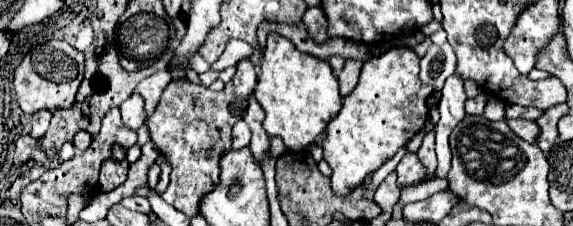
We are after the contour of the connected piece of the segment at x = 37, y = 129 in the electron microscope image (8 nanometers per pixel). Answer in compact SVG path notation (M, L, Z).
M38 111L32 115L32 129L30 129L30 135L32 137L42 137L46 131L48 131L48 123L50 123L50 117L52 117L52 111Z

